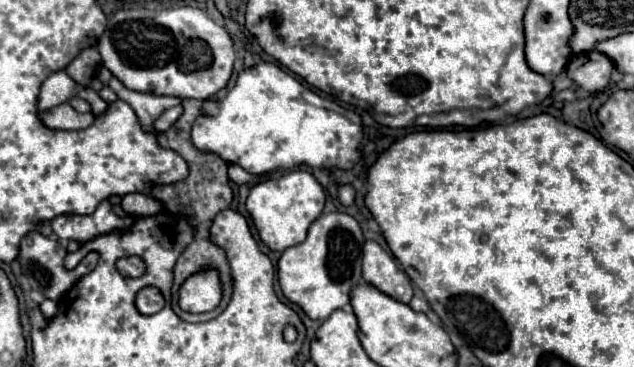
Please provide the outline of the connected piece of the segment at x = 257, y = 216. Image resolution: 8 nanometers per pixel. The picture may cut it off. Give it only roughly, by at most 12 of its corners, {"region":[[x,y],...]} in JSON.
{"region":[[294,169],[252,187],[246,209],[262,243],[306,239],[324,209],[316,177]]}

